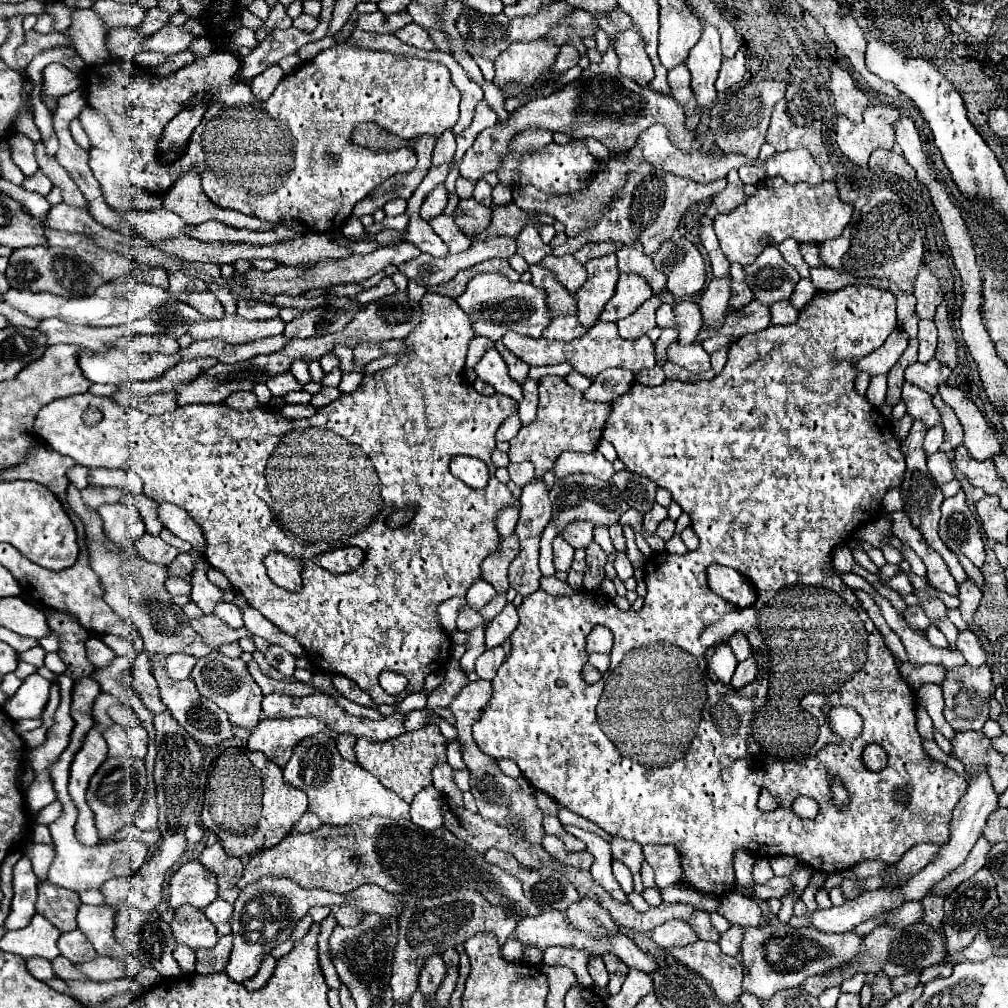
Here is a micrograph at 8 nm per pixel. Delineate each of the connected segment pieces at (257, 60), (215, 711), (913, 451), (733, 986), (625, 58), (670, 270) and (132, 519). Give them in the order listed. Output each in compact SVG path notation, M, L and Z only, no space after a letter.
M320 22L311 34L306 34L294 26L286 30L272 30L270 36L266 36L264 42L260 42L250 56L242 60L240 78L244 82L250 82L254 76L264 72L268 66L278 64L288 54L296 54L300 46L320 40L326 36L329 22Z
M166 658L155 660L151 665L151 673L154 676L160 693L162 702L166 704L166 708L172 712L172 716L180 722L180 726L202 746L218 746L224 740L232 738L232 724L228 720L228 716L208 698L204 698L196 684L192 680L184 680L184 682L176 682L166 674Z
M914 420L914 424L912 424L912 430L910 430L908 438L902 442L902 452L904 452L904 458L906 458L906 476L904 476L904 482L902 482L904 512L906 512L906 514L908 514L908 518L914 522L914 526L922 532L922 536L926 538L926 542L928 542L934 550L938 550L938 554L944 558L944 562L948 564L950 574L954 576L954 580L956 580L958 584L962 584L962 580L966 580L968 576L966 576L964 568L960 566L960 562L958 562L956 554L954 554L954 552L950 552L950 550L944 546L944 542L940 540L940 536L938 536L940 504L942 504L944 496L942 496L940 486L934 482L934 478L930 478L930 472L928 472L928 468L926 468L926 452L924 452L924 448L922 448L922 444L924 444L924 436L926 436L926 430L928 430L928 428L926 428L926 426L922 426L922 422Z
M698 940L682 948L676 946L670 950L670 954L676 956L680 964L704 976L714 988L714 994L722 1004L728 1006L738 1004L738 998L744 992L742 990L744 968L736 958L722 954L716 942Z
M628 28L624 32L618 32L614 40L610 40L610 44L614 46L620 58L620 64L618 64L620 74L624 74L626 78L632 78L640 86L648 86L648 82L654 78L654 68L648 54L644 52L640 34Z
M678 238L664 242L660 250L652 254L652 260L654 266L668 276L666 288L676 300L694 298L700 294L706 280L704 260L690 240Z
M122 502L106 504L100 506L98 514L104 522L106 538L118 546L126 546L126 550L134 550L130 546L134 546L146 532L144 522L140 520L140 514L134 506L126 506Z

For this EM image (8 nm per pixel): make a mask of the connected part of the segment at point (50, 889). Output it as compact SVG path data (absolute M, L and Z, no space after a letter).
M48 880L38 884L36 912L48 918L60 932L70 932L76 928L76 912L80 898L72 890L58 888Z

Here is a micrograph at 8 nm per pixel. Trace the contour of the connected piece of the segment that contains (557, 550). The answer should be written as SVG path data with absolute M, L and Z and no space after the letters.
M556 536L554 538L554 566L556 566L556 570L568 572L572 566L572 558L574 558L574 548L562 536Z

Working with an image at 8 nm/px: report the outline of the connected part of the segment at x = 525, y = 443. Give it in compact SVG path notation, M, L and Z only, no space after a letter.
M544 376L538 380L540 386L540 402L538 402L538 416L532 424L522 426L520 432L510 440L510 462L524 462L530 460L536 466L536 478L542 480L544 472L550 470L556 458L564 450L572 452L592 452L600 438L610 416L610 402L590 402L584 398L580 390L574 390L566 378L562 376Z

